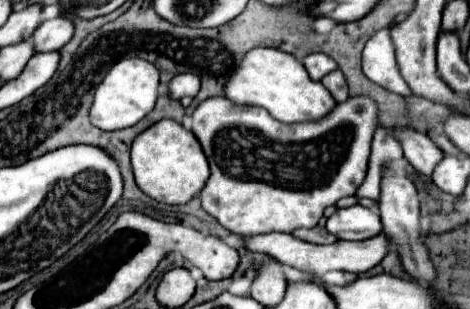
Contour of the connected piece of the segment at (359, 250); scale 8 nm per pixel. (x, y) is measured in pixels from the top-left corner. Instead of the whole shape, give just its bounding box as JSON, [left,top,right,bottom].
[248,234,390,278]

